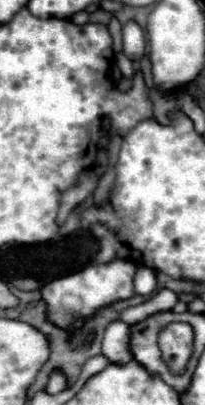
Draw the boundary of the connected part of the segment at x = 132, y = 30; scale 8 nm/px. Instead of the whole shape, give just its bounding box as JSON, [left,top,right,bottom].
[123,21,145,59]

